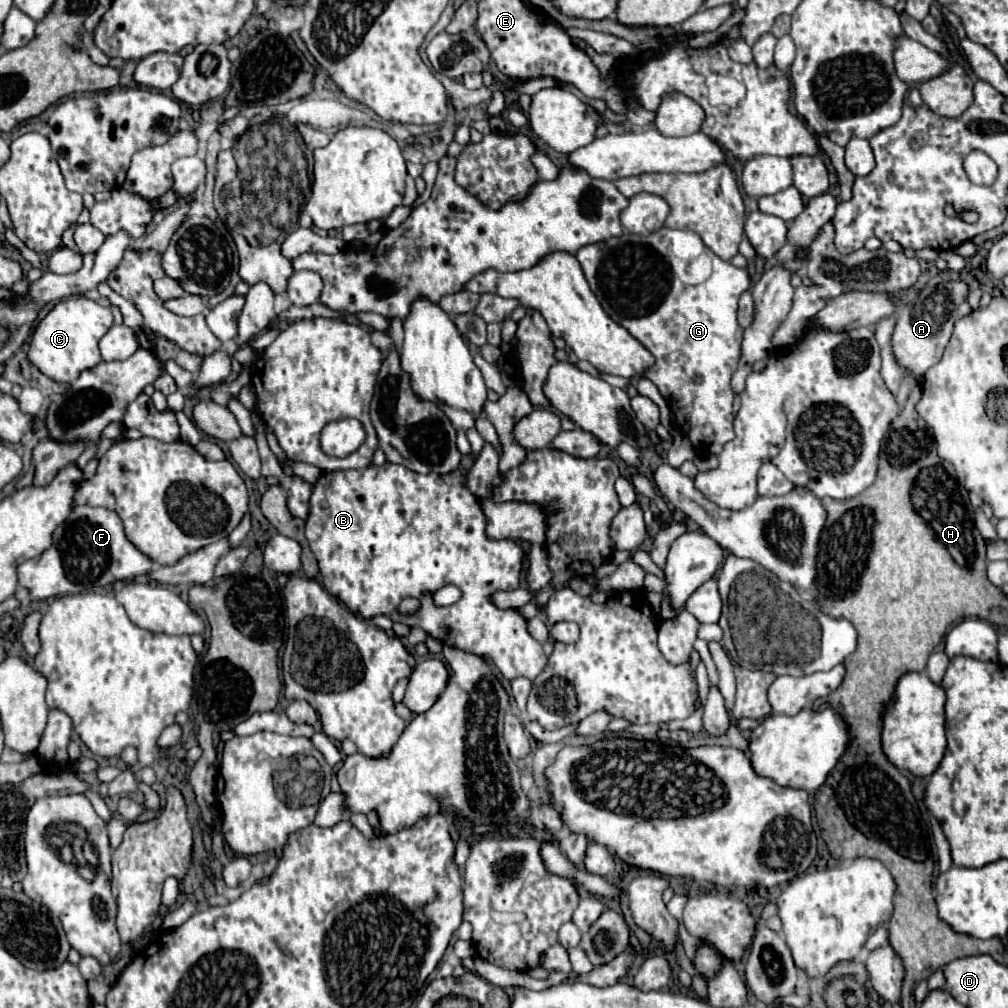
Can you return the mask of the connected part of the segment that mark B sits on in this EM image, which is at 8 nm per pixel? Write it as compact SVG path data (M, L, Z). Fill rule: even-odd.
M392 462L382 466L370 464L362 470L326 472L312 490L306 538L318 560L322 584L330 594L354 610L354 614L360 614L366 620L384 614L392 622L418 626L428 636L440 640L446 646L488 658L506 680L514 680L518 676L534 680L548 660L542 644L530 636L526 618L516 608L502 610L492 602L494 592L510 592L520 586L524 550L510 538L488 538L486 516L482 512L480 500L466 488L466 474L468 470L464 468L448 474L418 474ZM446 584L458 586L462 590L462 598L452 606L434 606L432 592ZM404 596L420 598L422 606L416 614L398 614L396 606Z

